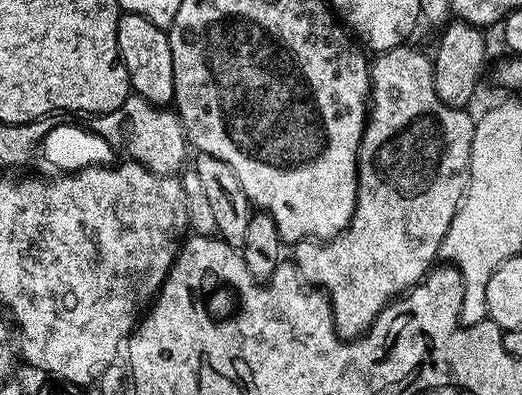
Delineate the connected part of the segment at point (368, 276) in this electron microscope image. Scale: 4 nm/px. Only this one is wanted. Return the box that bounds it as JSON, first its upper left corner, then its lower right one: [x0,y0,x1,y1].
[293,46,475,340]

